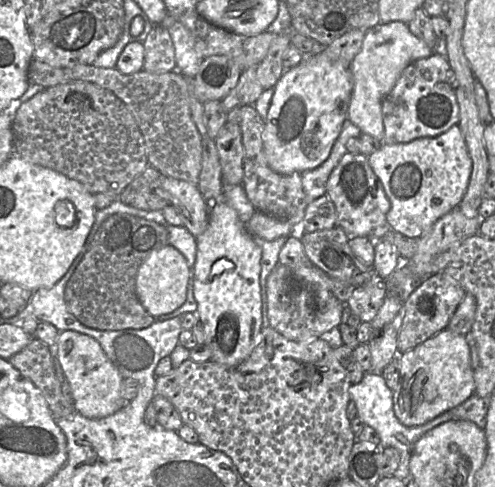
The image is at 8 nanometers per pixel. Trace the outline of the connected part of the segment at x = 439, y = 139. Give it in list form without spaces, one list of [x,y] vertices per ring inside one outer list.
[[[459,124],[453,125],[435,137],[421,137],[408,143],[382,143],[378,150],[367,157],[370,167],[381,181],[391,203],[386,216],[389,226],[409,238],[421,237],[438,219],[458,207],[472,172],[472,159]]]

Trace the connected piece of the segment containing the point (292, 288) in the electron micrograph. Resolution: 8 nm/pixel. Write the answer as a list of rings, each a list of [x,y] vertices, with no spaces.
[[[277,263],[266,282],[267,313],[269,324],[278,333],[292,341],[318,339],[324,332],[338,327],[345,303],[331,296],[324,307],[317,307],[310,285],[299,280],[286,265]]]

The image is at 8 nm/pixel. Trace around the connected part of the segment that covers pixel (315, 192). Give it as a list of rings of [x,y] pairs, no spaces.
[[[347,118],[328,158],[318,167],[301,173],[302,187],[308,203],[326,194],[326,183],[333,169],[347,152],[348,139],[358,138],[361,134],[362,131]]]

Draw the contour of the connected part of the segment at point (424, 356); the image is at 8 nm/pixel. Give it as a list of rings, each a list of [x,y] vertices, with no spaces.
[[[446,328],[398,356],[400,378],[393,391],[393,409],[398,420],[407,427],[431,421],[462,404],[475,391],[470,348],[464,335]]]

